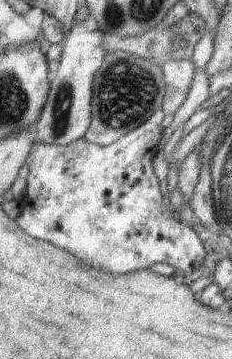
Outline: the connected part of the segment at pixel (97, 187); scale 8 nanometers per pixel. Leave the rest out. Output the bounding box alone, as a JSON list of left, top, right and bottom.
[17,109,205,274]

